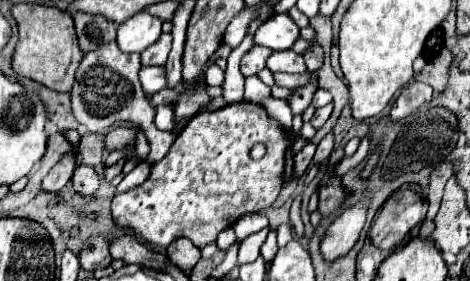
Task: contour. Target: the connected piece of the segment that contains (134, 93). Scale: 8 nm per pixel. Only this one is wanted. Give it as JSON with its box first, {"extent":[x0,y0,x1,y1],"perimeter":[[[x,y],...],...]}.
{"extent":[71,41,177,165],"perimeter":[[[111,41],[103,47],[97,47],[95,51],[85,53],[83,63],[79,65],[79,71],[75,77],[75,87],[71,91],[71,103],[73,103],[75,119],[87,131],[103,133],[117,121],[131,121],[131,123],[143,127],[145,137],[151,145],[149,163],[153,165],[169,153],[177,135],[169,133],[169,131],[159,131],[153,125],[155,105],[147,99],[147,93],[141,87],[139,71],[141,71],[141,55],[123,53],[115,41]]]}

